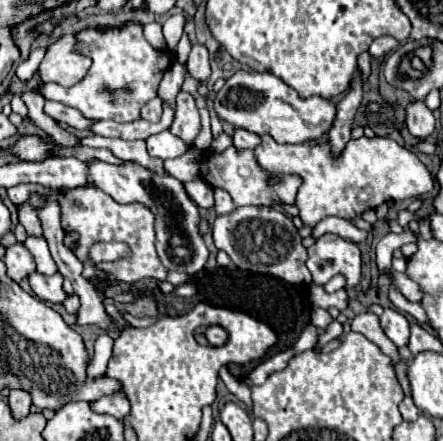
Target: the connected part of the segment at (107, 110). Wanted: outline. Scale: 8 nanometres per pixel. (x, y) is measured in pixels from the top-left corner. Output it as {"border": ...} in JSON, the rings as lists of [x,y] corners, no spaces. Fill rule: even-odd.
{"border":[[[129,23],[121,29],[101,31],[95,27],[87,27],[79,33],[77,51],[89,55],[93,65],[97,67],[97,75],[87,75],[83,79],[83,87],[61,87],[57,83],[41,85],[41,93],[45,99],[59,101],[77,109],[83,117],[97,119],[113,119],[119,123],[129,123],[139,119],[139,109],[153,97],[157,97],[157,85],[163,77],[163,71],[171,65],[171,55],[153,49],[145,37],[143,27],[139,23]]]}

